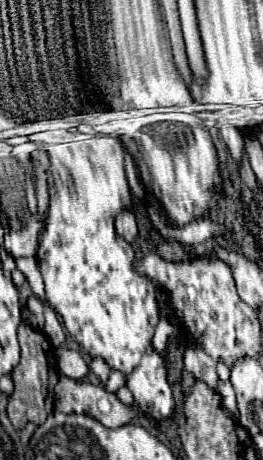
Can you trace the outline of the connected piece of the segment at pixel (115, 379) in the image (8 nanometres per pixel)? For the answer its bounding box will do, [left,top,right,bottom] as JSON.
[103,371,127,393]

